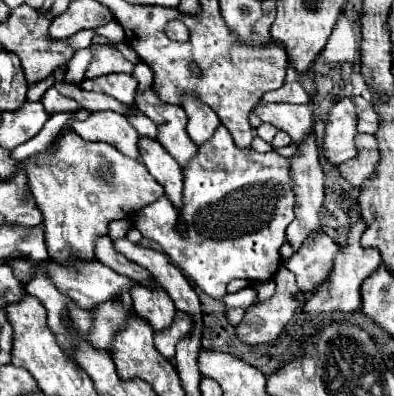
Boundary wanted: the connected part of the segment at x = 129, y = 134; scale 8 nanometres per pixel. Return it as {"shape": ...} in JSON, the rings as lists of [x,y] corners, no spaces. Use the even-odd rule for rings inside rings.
{"shape":[[[96,112],[84,122],[72,122],[72,130],[84,140],[102,140],[116,146],[128,158],[140,158],[138,154],[138,132],[130,126],[124,114]]]}

